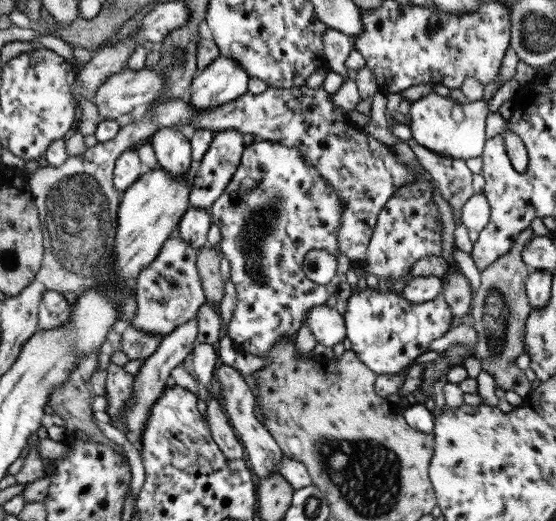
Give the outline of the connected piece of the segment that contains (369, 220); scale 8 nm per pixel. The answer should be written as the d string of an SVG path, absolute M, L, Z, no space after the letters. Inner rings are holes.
M306 85L291 89L267 87L259 95L247 92L225 105L205 109L201 113L195 113L189 97L186 97L144 107L142 115L147 120L157 118L162 128L189 123L195 129L209 131L235 129L242 134L258 135L263 141L299 149L305 160L333 184L343 204L341 227L337 231L339 250L354 263L365 263L377 214L399 186L415 182L417 173L399 163L392 147L357 127L349 119L347 112L333 105L331 96L333 94L328 94L322 86L317 89Z

